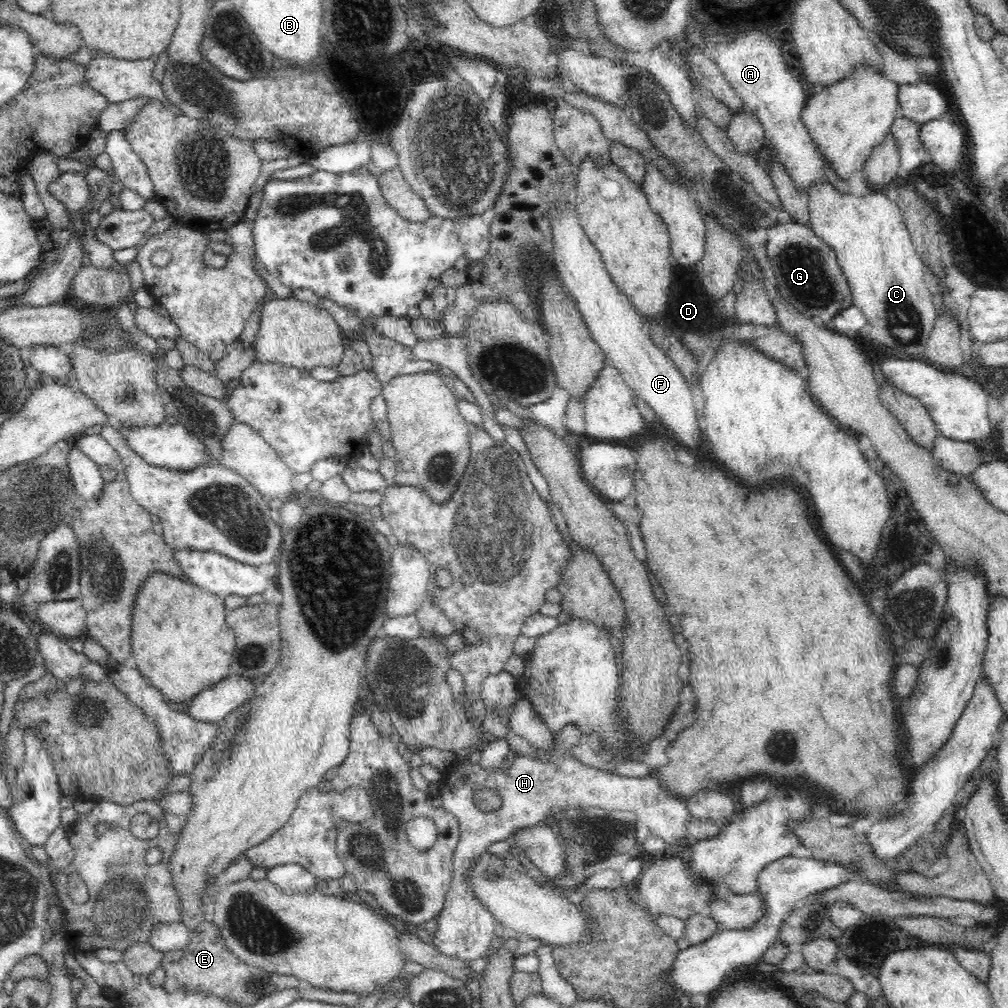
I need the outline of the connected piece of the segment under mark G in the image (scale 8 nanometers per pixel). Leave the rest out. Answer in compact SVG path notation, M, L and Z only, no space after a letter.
M786 222L777 224L767 230L767 257L772 264L772 274L774 274L776 286L779 294L787 302L794 305L794 308L809 319L813 316L820 316L828 325L830 320L852 306L852 291L848 286L848 281L837 263L836 253L821 238L818 238L808 224L799 222Z

